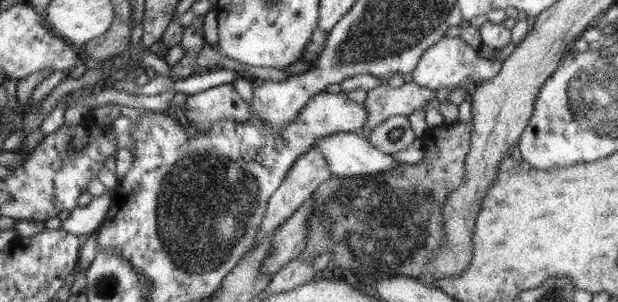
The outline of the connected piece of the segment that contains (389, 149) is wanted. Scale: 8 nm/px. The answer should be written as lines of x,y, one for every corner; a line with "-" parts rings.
393,115
373,127
368,139
379,151
392,154
409,147
416,136
407,116

